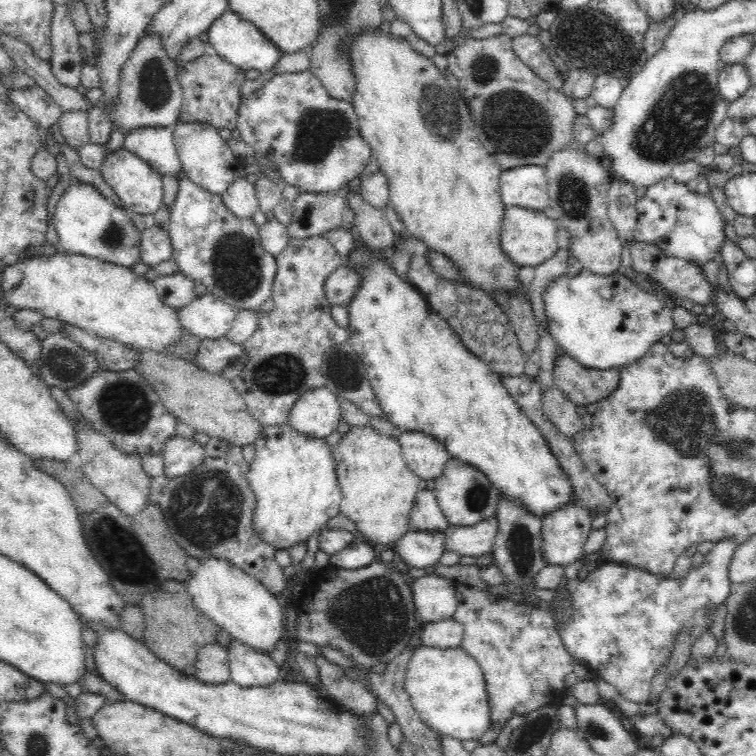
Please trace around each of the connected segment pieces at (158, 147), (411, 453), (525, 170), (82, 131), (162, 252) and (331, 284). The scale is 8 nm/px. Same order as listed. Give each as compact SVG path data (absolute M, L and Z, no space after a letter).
M173 125L138 127L127 130L123 148L145 160L155 171L178 178L181 162L174 142Z
M401 431L396 439L405 464L424 480L440 476L452 458L442 442L425 432Z
M526 164L500 173L500 195L506 207L543 211L550 205L545 167Z
M85 110L63 111L58 123L57 136L66 142L72 150L77 151L82 145L88 144L88 117Z
M155 225L147 226L141 232L140 263L155 267L173 258L172 242L168 231L164 232Z
M348 265L340 266L324 279L324 296L331 305L346 306L354 294L358 281L359 275L356 270L351 270Z

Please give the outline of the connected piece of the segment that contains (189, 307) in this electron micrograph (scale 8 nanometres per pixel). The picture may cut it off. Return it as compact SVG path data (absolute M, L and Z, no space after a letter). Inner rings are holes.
M206 291L197 295L186 306L178 310L182 327L201 339L226 337L237 316L237 310L226 301Z

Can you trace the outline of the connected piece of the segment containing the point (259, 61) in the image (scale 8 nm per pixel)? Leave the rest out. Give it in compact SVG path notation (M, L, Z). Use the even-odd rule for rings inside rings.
M230 8L214 20L208 27L207 34L208 42L218 56L245 71L253 68L263 73L265 70L271 69L275 65L276 59L282 56L281 52L263 36L256 26L247 20L242 20Z

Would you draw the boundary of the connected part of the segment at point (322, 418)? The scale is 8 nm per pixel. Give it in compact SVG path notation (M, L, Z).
M326 386L312 388L304 392L296 402L288 423L302 434L317 439L325 439L338 431L343 421L338 397Z

